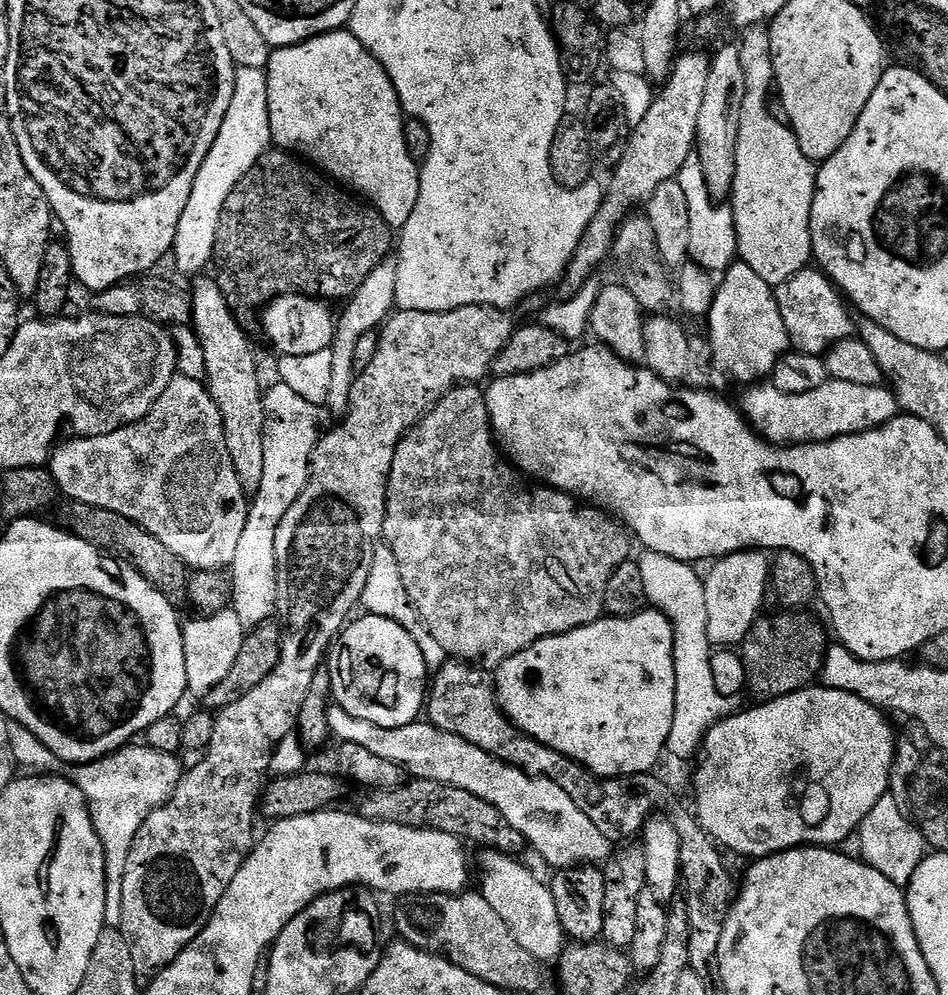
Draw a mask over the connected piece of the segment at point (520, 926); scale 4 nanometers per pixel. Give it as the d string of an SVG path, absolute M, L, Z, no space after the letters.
M495 850L481 852L484 853L480 856L480 885L478 885L480 895L486 898L486 902L490 902L490 906L498 914L498 918L502 918L502 922L506 922L506 930L510 930L510 934L514 934L514 942L518 942L518 946L522 946L522 950L526 950L526 954L530 954L537 962L559 961L560 953L566 947L566 937L562 930L562 922L558 922L558 910L554 907L551 887L545 881L543 884L526 865L519 864L516 861L519 859L513 858L509 853Z

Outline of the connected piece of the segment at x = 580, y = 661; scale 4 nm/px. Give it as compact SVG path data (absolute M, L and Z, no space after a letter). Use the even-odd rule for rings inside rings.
M645 610L633 616L601 618L581 628L563 632L557 636L547 636L534 642L526 650L514 654L502 666L495 669L494 687L496 698L504 715L526 736L533 736L558 754L580 764L588 772L601 778L621 776L643 776L653 771L652 767L665 755L670 738L670 726L674 726L674 630L663 614L655 610Z

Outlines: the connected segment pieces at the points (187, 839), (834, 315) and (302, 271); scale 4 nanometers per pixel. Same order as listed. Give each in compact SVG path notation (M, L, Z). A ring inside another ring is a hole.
M483 304L478 306L462 306L449 312L427 312L426 310L393 311L392 315L384 321L379 329L376 353L373 354L372 361L366 367L359 369L356 379L352 382L348 411L344 413L342 419L337 423L341 424L333 432L325 431L320 439L316 441L316 449L312 452L312 467L310 469L308 485L302 490L298 502L294 502L294 506L290 506L290 510L286 510L286 518L282 518L282 522L278 526L278 534L274 534L276 577L278 578L275 615L278 617L278 623L284 634L280 643L278 666L274 666L274 670L270 675L262 678L262 682L258 682L258 686L254 686L254 690L250 690L250 694L246 694L246 698L238 698L238 702L219 709L215 713L216 721L212 724L212 737L208 740L208 749L205 750L204 757L189 772L187 769L181 775L172 797L160 808L154 809L150 814L150 818L146 818L146 822L142 822L142 826L132 843L130 854L126 858L124 865L122 865L124 877L122 878L122 902L120 903L122 906L122 918L120 919L119 931L124 933L126 942L130 946L130 958L134 958L134 970L137 977L144 978L145 976L145 978L151 978L155 976L167 964L174 962L174 958L178 958L178 954L182 954L182 950L186 946L190 946L190 942L194 937L208 925L208 920L212 917L213 910L215 910L218 902L226 894L230 882L234 882L234 874L238 874L238 870L244 864L244 859L252 851L254 847L252 823L255 822L256 818L258 819L258 801L261 798L261 791L266 784L266 777L264 778L264 775L267 774L268 776L270 772L272 752L276 749L276 745L282 743L285 738L297 731L298 721L305 711L304 703L307 702L308 695L312 692L312 683L316 680L316 671L319 670L320 663L323 660L325 663L334 641L349 623L350 617L353 615L351 612L358 608L358 605L363 601L368 580L374 575L375 568L372 567L376 564L376 540L378 544L378 541L384 534L388 475L392 469L394 454L398 450L398 446L401 440L404 439L405 434L452 388L466 384L476 384L480 382L484 375L489 375L492 372L492 363L496 360L496 353L502 350L502 346L506 346L506 342L512 337L514 331L514 323L512 324L512 320L508 316L511 315L507 311L490 308Z
M804 269L794 278L777 285L774 291L782 322L786 325L789 345L795 351L820 356L832 344L855 335L856 322L850 316L851 311L836 286L819 269Z
M283 150L265 152L263 158L240 179L238 186L226 198L226 206L222 210L222 218L218 222L218 238L214 242L214 269L216 268L214 276L219 283L220 289L227 296L229 304L235 306L243 313L242 311L252 312L255 308L257 310L263 309L265 305L275 300L278 296L290 296L293 294L323 298L328 302L333 302L332 300L344 302L360 289L362 282L366 282L366 278L370 278L370 274L378 265L389 259L391 252L388 251L391 248L393 251L394 248L394 229L388 225L386 218L382 218L380 211L372 207L371 203L361 202L355 195L349 194L347 191L344 191L345 193L339 192L339 190L344 191L337 187L331 179L321 175L315 167L305 163L303 159Z

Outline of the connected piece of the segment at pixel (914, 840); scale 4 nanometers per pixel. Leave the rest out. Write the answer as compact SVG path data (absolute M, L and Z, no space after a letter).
M891 794L884 796L866 814L866 818L858 829L860 836L860 852L865 864L869 864L878 874L885 874L886 878L900 887L907 887L910 878L913 877L914 870L924 861L926 855L926 845L924 836L919 828L906 815L905 809L898 802L894 802Z

